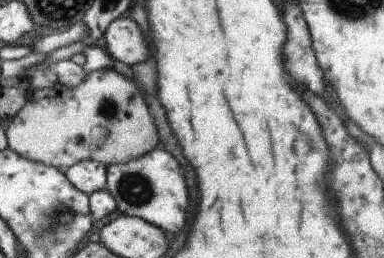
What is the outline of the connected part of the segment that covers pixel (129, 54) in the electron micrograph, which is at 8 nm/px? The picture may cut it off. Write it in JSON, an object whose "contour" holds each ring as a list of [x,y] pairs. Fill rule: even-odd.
{"contour":[[[119,17],[108,24],[101,45],[114,61],[136,65],[146,59],[146,43],[134,19]]]}

